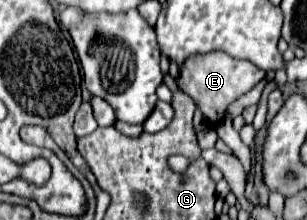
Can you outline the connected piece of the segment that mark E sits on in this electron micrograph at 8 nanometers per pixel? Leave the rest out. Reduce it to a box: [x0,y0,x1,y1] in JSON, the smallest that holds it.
[178,52,266,124]

